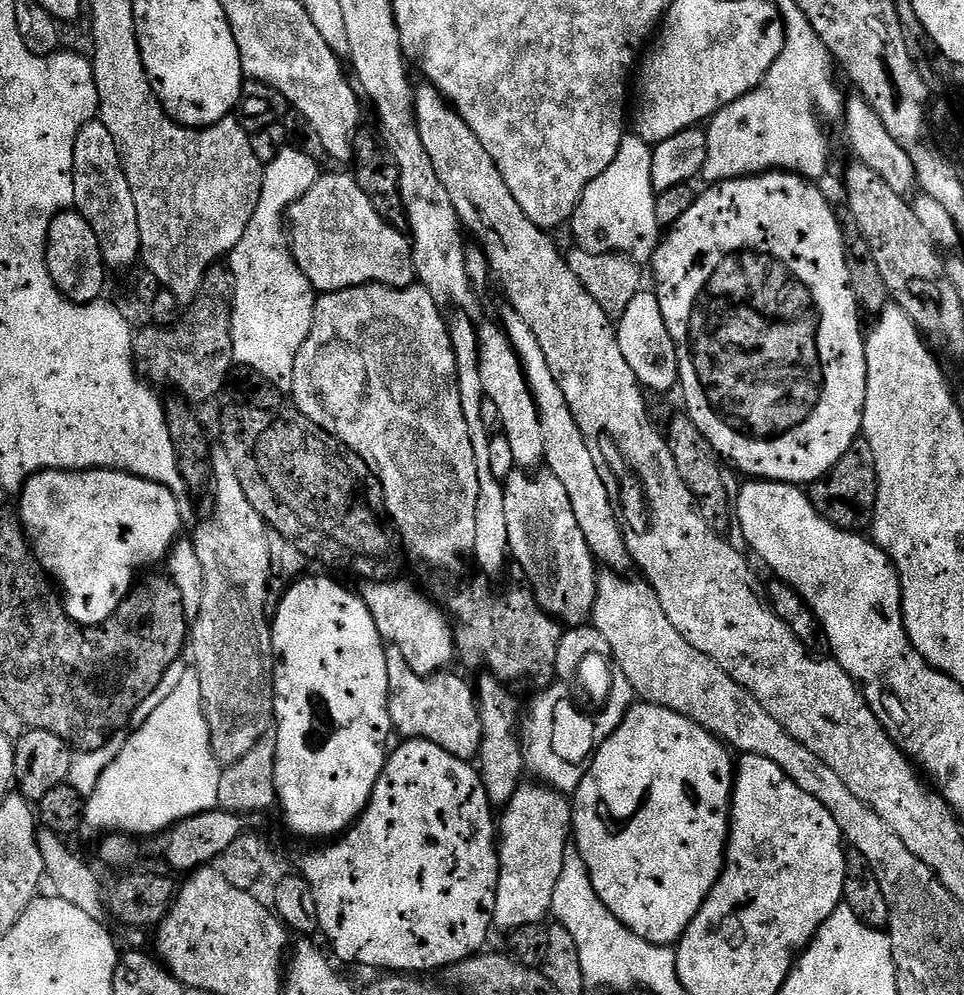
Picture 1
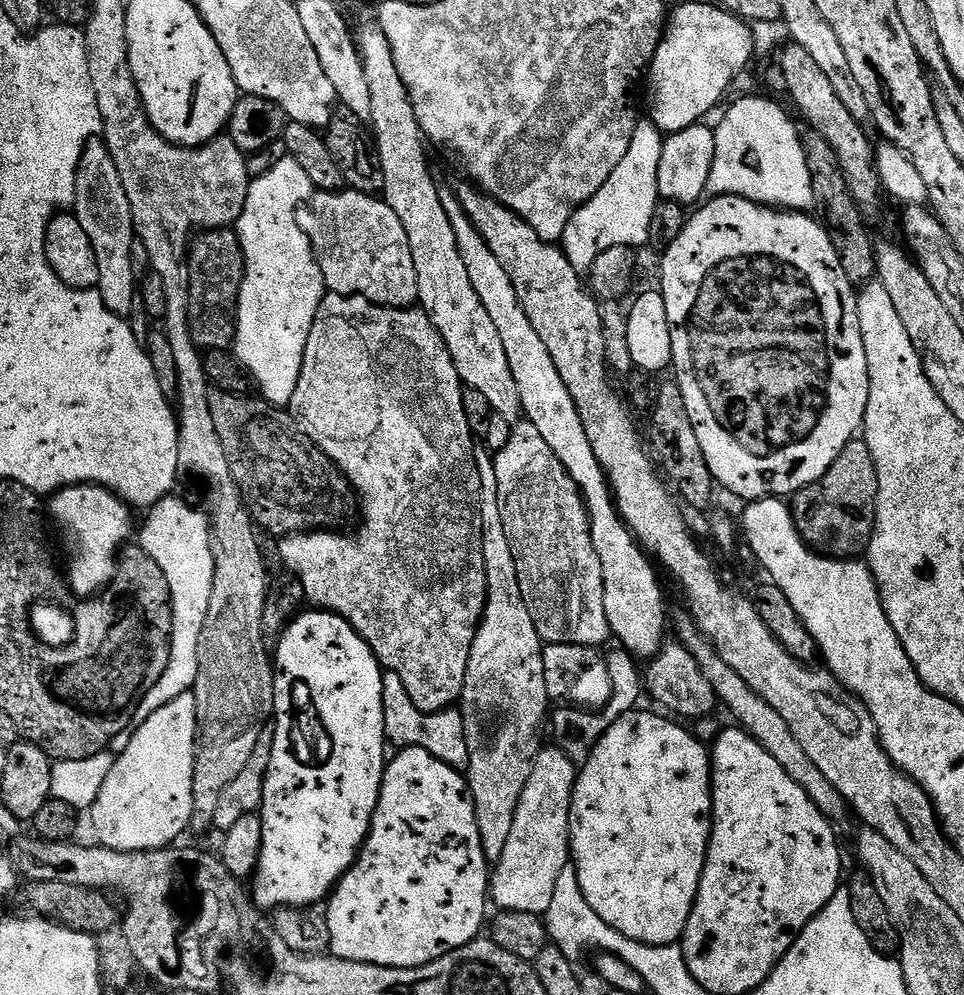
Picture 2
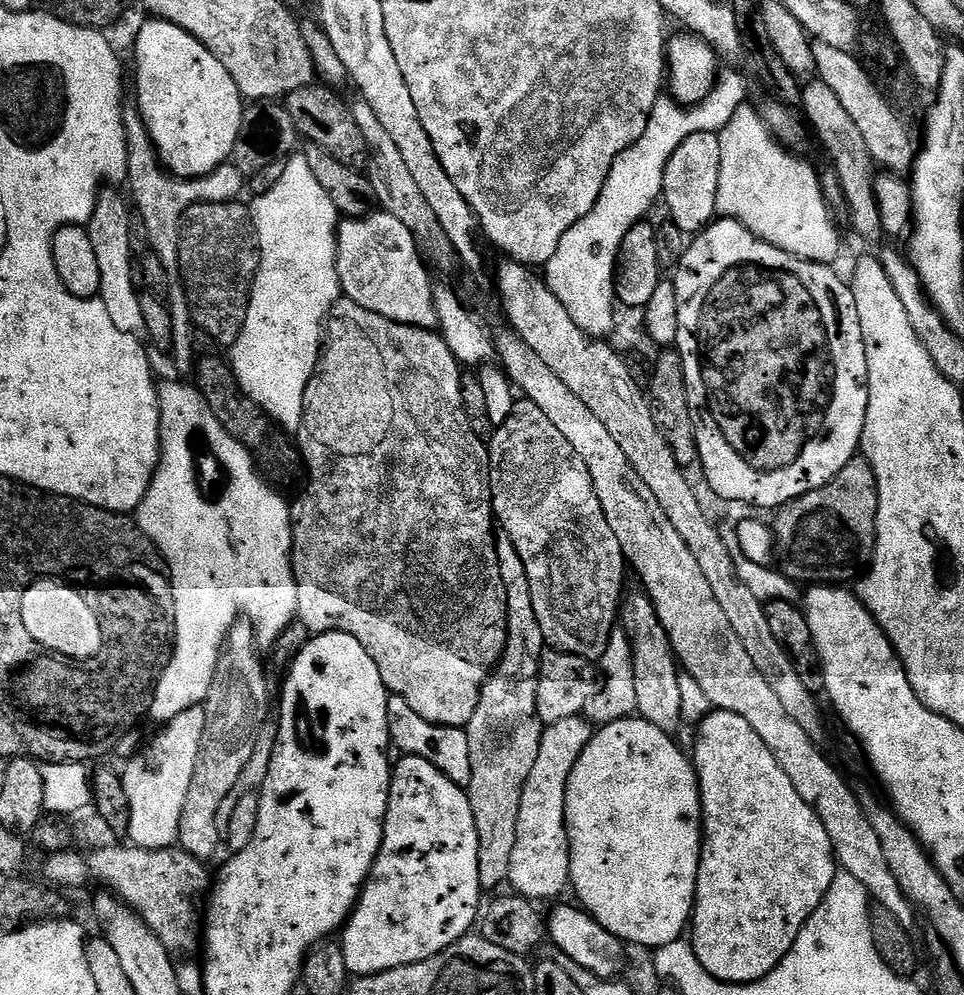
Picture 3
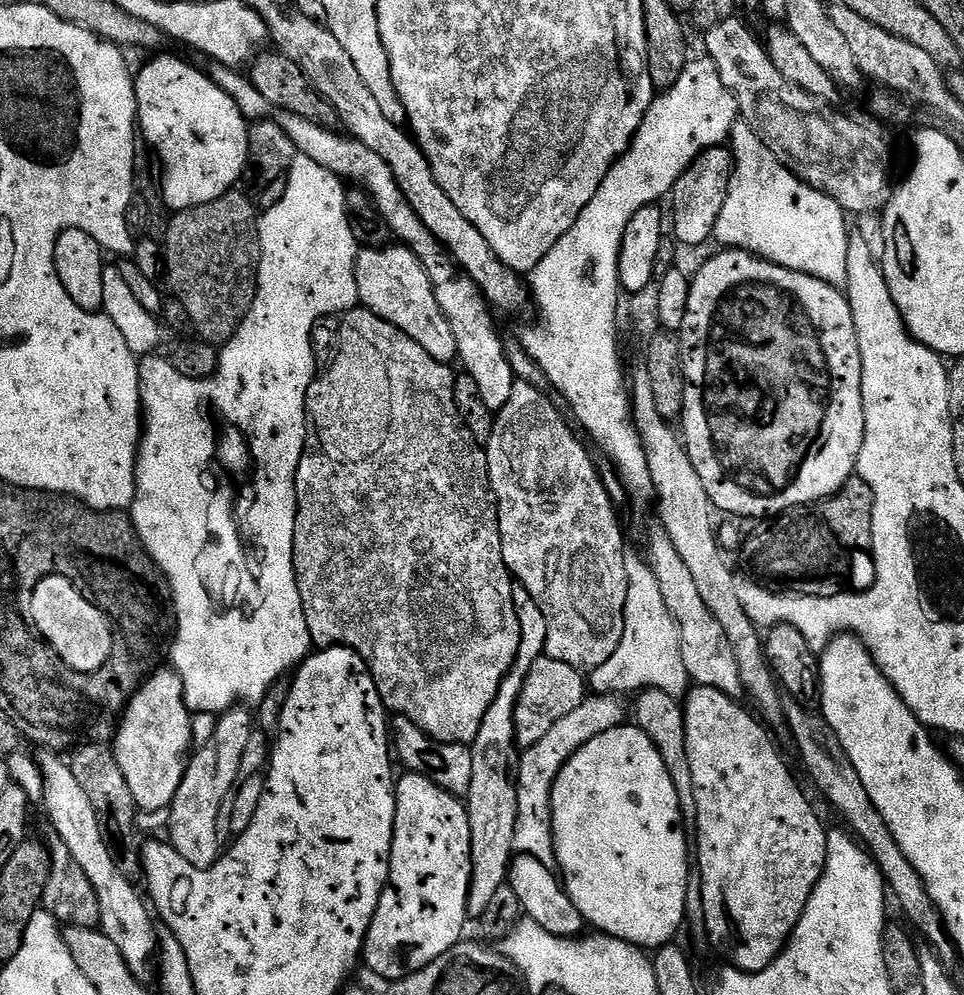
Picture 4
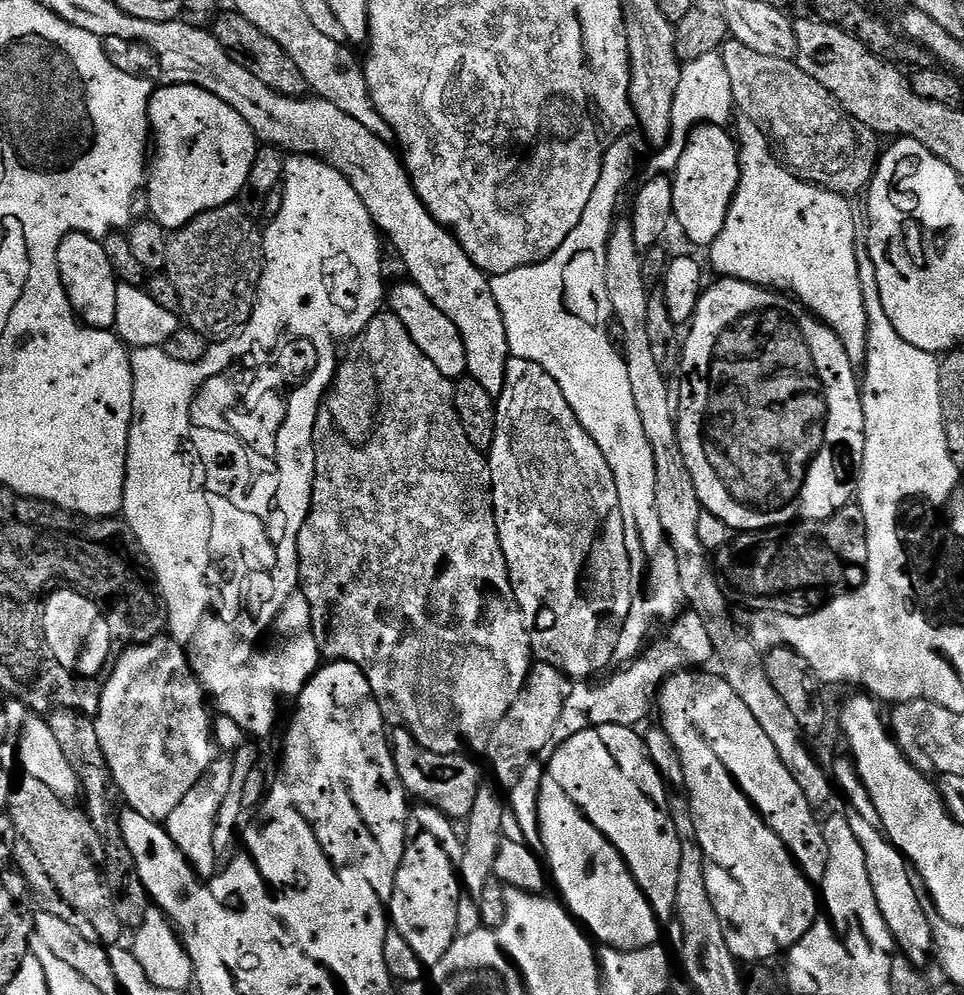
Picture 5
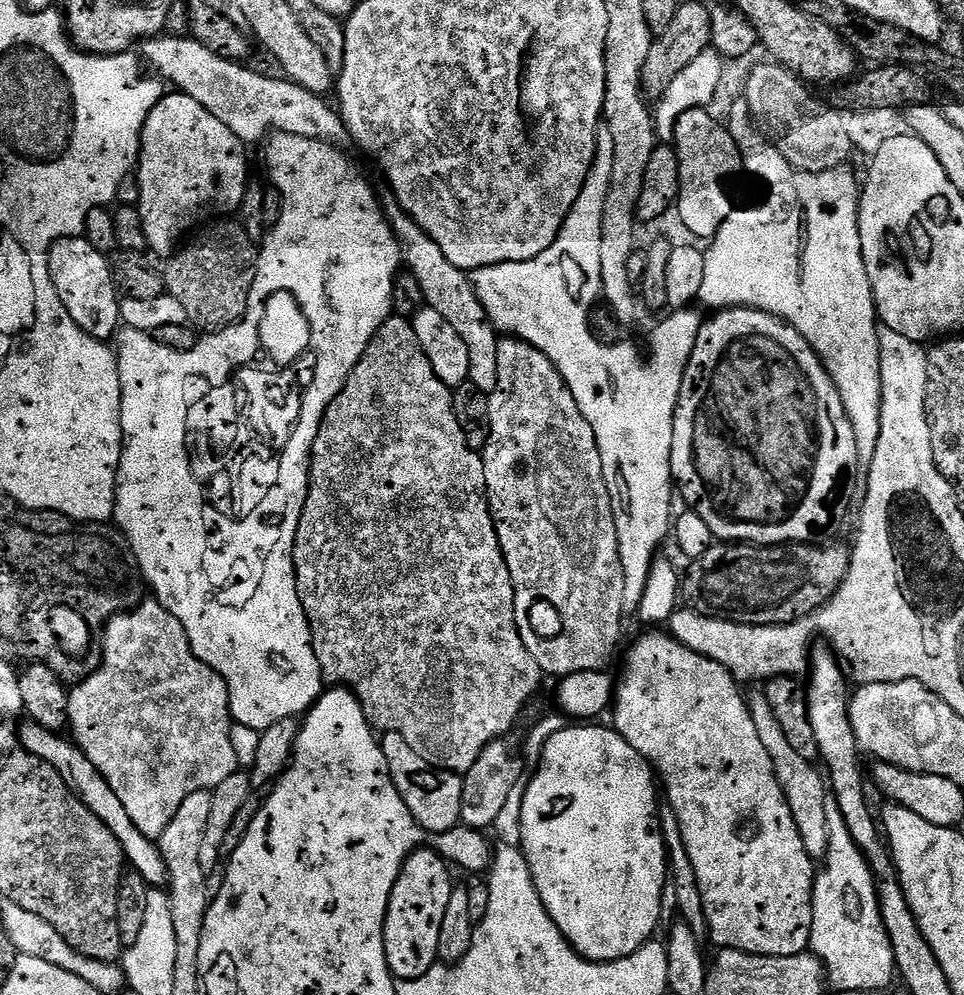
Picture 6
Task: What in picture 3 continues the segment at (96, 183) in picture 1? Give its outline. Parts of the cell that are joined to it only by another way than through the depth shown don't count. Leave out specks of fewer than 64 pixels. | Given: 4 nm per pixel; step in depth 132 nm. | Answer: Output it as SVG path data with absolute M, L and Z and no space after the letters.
M107 190L100 192L90 222L86 226L90 242L94 245L94 255L98 258L98 270L102 277L98 298L106 306L114 326L118 326L122 334L140 338L146 333L146 322L142 322L142 306L136 301L138 280L134 275L134 256L132 260L132 220L128 217L130 204L127 199L124 201L116 190L108 191L112 192Z

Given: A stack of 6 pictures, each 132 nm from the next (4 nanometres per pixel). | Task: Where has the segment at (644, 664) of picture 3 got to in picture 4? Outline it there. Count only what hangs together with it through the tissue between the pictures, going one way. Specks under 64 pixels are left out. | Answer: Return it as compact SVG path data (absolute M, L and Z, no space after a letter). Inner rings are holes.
M657 688L643 689L636 697L634 714L635 725L647 734L654 742L655 748L662 755L662 762L670 773L671 781L675 785L679 798L681 820L687 829L695 829L697 820L697 803L694 801L693 779L690 773L690 762L686 755L684 711L679 699L666 694ZM637 699L637 700L636 700Z

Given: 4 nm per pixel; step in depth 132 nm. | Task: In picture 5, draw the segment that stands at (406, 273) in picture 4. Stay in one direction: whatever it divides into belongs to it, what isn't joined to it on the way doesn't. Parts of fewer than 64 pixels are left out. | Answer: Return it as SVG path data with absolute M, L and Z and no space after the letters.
M411 282L393 283L386 296L386 304L398 322L406 326L406 334L414 338L414 346L418 346L418 350L422 350L422 354L442 370L447 380L455 382L467 373L466 346L462 342L462 334L458 334L458 326L454 326L454 322L450 322L450 318L446 318L446 314L442 314L426 294L422 294L420 287Z

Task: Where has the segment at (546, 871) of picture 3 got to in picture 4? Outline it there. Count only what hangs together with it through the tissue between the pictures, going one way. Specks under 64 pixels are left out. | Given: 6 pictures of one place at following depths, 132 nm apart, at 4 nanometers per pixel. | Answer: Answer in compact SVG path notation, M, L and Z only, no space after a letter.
M585 695L580 706L575 707L566 718L554 722L554 727L534 746L523 749L516 769L516 797L518 798L518 814L514 826L513 849L519 855L538 858L542 866L555 869L556 851L552 841L552 787L562 766L590 738L598 738L598 734L606 734L606 730L614 730L625 723L624 703L619 696Z

